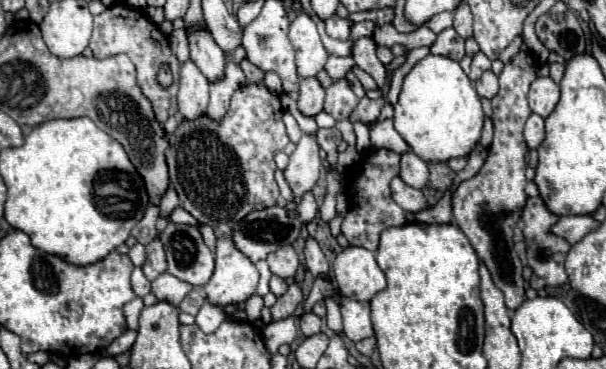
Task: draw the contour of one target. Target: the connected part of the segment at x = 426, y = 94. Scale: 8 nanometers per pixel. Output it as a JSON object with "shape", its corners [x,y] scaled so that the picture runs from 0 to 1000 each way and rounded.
{"shape":[[[706,146],[670,201],[660,266],[650,282],[650,341],[696,434],[733,439],[776,417],[792,379],[795,336],[792,260],[752,163]]]}

